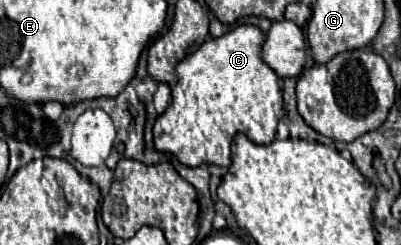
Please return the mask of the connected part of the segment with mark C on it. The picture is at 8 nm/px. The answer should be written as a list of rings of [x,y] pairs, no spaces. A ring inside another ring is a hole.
[[[237,25],[223,37],[205,41],[195,53],[187,55],[177,65],[179,83],[171,91],[171,103],[163,115],[157,117],[153,127],[155,147],[159,151],[169,151],[183,165],[195,167],[203,163],[213,163],[221,167],[231,165],[231,139],[235,133],[245,133],[253,143],[267,145],[275,139],[277,123],[283,111],[283,97],[279,79],[275,71],[261,59],[261,45],[265,35],[255,25]]]

